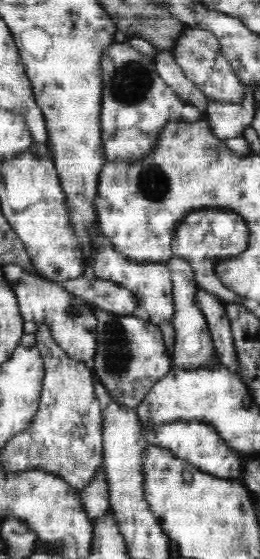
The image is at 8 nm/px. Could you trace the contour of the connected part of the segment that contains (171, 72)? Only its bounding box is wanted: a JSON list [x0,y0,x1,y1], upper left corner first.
[152,50,209,110]

